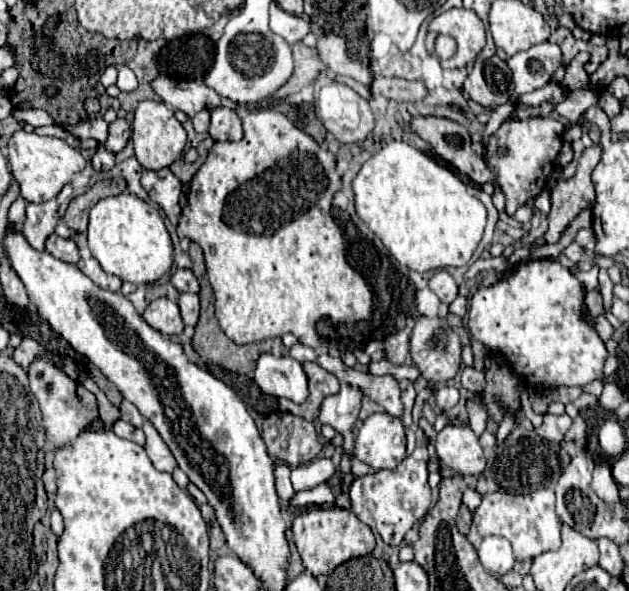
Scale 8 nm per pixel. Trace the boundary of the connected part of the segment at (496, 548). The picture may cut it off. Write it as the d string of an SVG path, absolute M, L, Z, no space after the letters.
M488 536L478 548L480 562L490 574L506 574L514 566L514 554L508 540L498 536Z

